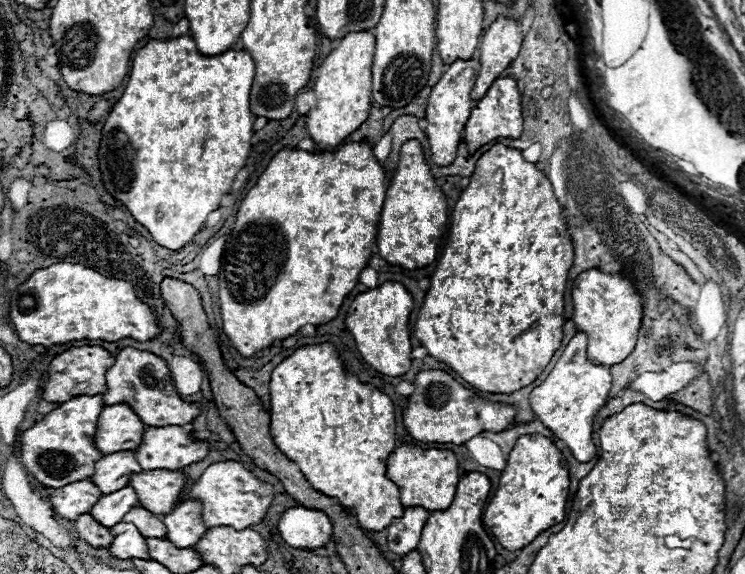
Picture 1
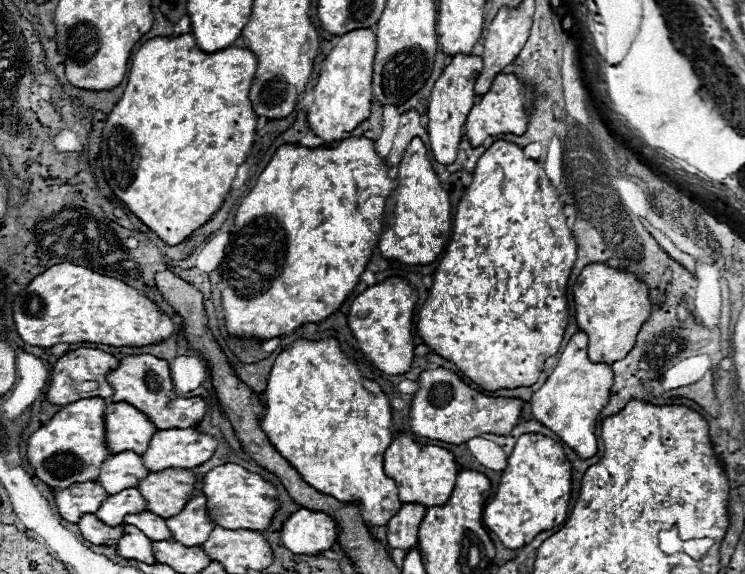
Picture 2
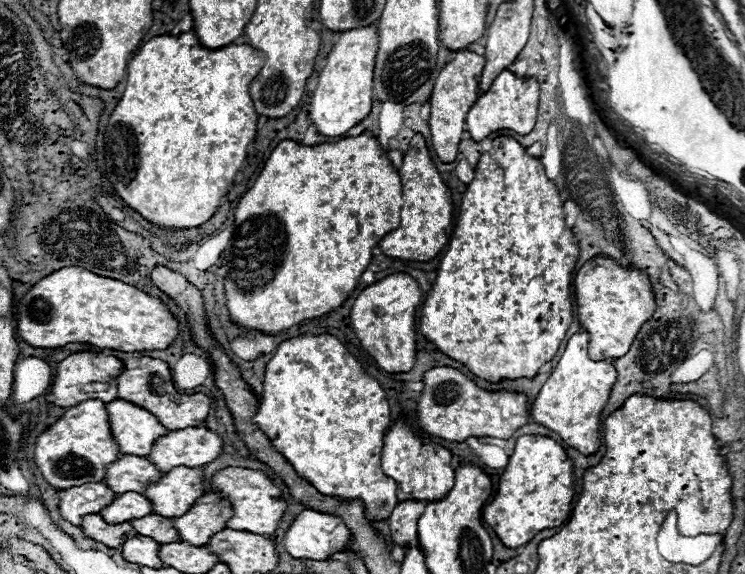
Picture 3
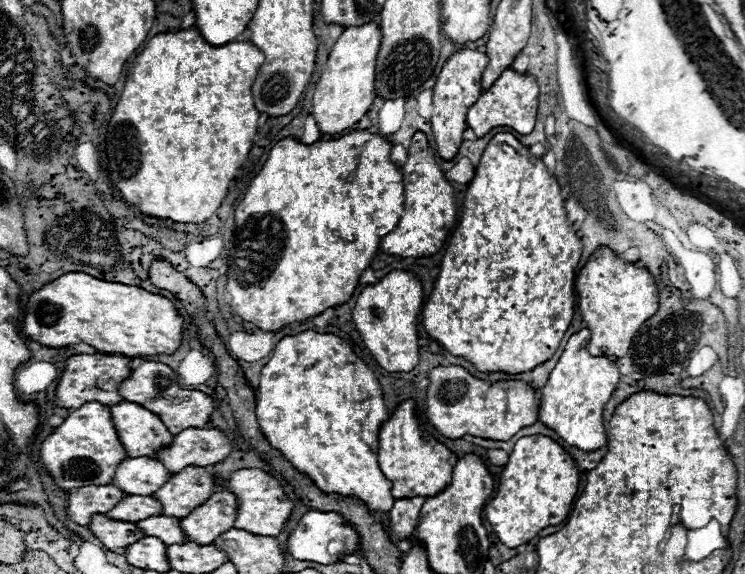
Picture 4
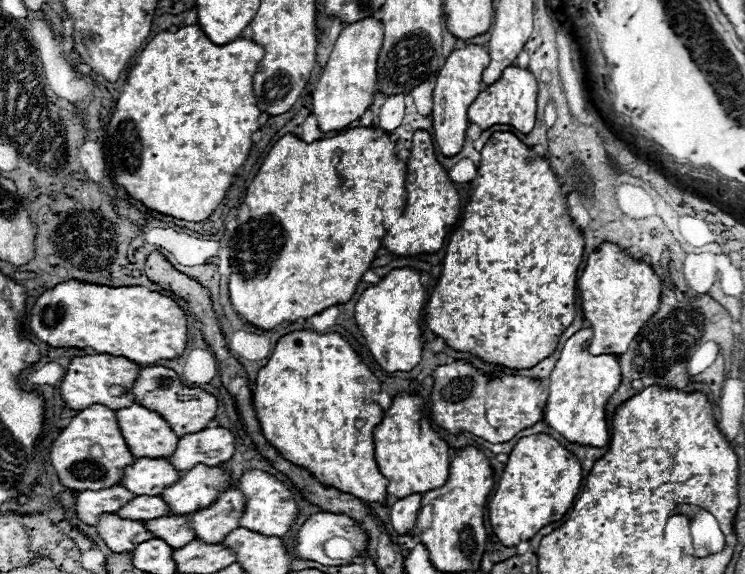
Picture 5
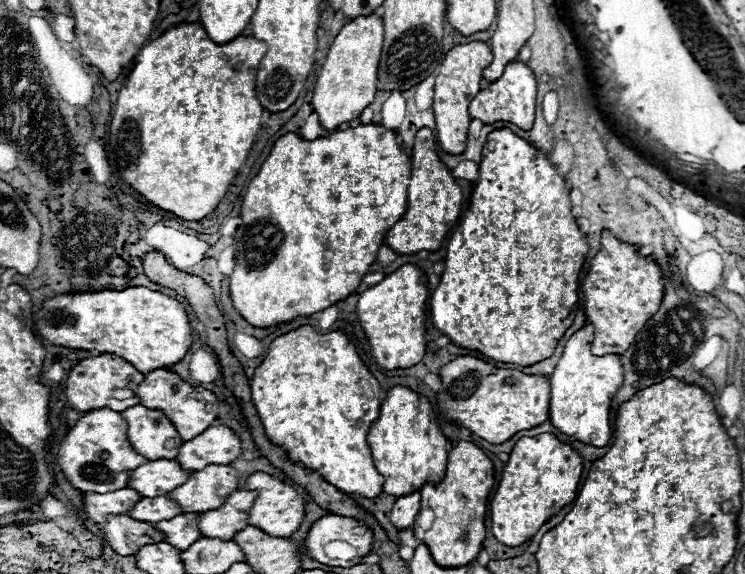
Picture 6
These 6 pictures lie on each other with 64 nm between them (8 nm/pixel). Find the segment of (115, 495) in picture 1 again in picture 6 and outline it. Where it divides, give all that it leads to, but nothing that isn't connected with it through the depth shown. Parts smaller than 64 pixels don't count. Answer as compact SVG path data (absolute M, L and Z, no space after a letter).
M156 496L156 500L148 500L148 498L140 498L134 508L130 508L126 512L130 518L140 520L140 522L160 522L160 520L170 520L174 516L180 514L180 508L176 502L168 500L166 496Z

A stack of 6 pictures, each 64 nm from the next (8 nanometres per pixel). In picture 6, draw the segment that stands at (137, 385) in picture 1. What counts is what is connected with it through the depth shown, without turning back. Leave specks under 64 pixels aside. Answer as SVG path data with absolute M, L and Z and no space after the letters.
M164 368L148 372L140 382L136 396L140 398L142 406L152 410L162 410L166 418L174 424L182 440L190 440L192 436L198 436L218 418L218 398L210 390L200 386L194 388L188 382L184 382L176 372L170 372Z

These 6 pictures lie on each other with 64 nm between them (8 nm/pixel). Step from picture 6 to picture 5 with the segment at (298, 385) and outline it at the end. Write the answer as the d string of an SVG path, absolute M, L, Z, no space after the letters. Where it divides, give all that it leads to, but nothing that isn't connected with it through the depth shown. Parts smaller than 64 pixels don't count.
M298 330L298 332L290 332L286 336L282 336L274 350L272 350L272 356L268 360L268 364L264 368L258 370L258 376L256 376L256 386L252 390L252 396L254 396L254 408L256 408L256 416L258 416L258 422L262 426L262 432L266 436L266 440L292 464L296 466L302 466L306 468L308 472L312 472L312 476L316 476L324 486L328 488L336 488L340 492L348 492L364 502L378 502L378 504L384 504L386 502L386 488L388 488L388 480L380 474L378 470L378 464L374 460L374 428L382 422L384 418L384 410L380 408L378 402L372 400L372 394L380 394L380 382L378 378L372 374L372 370L358 358L358 354L350 348L350 344L340 336L340 334L318 334L318 332L312 332L312 330Z

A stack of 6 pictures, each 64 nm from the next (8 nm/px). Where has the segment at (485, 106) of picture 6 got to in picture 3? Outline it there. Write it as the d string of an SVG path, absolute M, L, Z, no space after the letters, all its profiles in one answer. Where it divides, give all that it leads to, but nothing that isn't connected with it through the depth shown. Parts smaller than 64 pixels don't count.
M504 70L494 78L490 90L482 94L476 100L476 104L468 110L466 130L476 142L484 140L488 134L496 130L514 130L518 134L528 134L536 124L536 112L538 112L538 82L534 78L520 78L514 72Z

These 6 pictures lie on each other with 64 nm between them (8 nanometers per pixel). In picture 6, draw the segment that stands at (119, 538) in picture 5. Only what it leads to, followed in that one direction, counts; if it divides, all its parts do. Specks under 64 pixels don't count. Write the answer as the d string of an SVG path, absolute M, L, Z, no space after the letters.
M108 514L102 530L112 550L120 556L134 556L136 548L164 540L164 536L160 536L160 532L152 528L152 524L140 524L138 520L132 520L128 516Z

